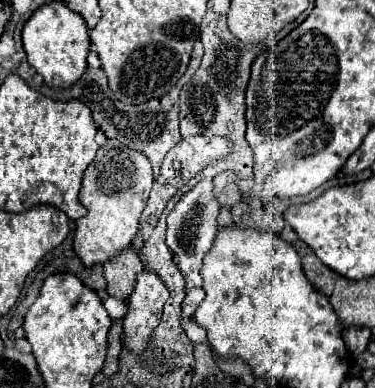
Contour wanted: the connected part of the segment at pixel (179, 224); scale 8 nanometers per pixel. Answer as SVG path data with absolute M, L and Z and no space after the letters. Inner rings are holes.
M207 178L207 180L201 180L193 190L189 190L167 216L167 246L171 248L183 276L191 280L191 284L197 288L203 286L203 278L199 270L203 266L203 256L213 246L215 234L219 228L217 226L219 210L221 210L221 204L213 194L213 180Z

